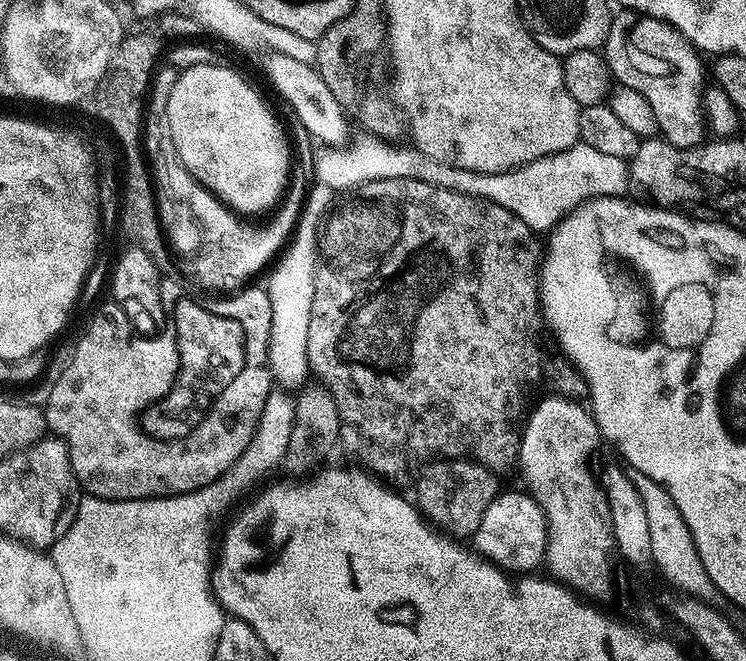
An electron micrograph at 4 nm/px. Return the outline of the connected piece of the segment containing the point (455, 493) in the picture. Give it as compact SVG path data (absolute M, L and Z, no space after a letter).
M437 458L423 465L415 480L415 503L437 527L456 538L475 537L486 506L502 491L497 473L471 458Z

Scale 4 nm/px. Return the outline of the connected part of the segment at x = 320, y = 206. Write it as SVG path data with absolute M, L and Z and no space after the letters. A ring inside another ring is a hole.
M316 182L308 188L307 199L300 211L295 231L290 237L290 243L283 249L279 259L275 261L276 269L269 274L268 284L266 283L272 310L268 365L272 369L275 381L284 383L281 385L292 390L299 389L310 376L306 334L310 334L310 310L314 306L318 233L321 231L326 213L333 207L332 196L334 196L334 189L325 184Z

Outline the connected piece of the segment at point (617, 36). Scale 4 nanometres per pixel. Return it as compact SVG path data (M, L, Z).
M631 10L619 14L613 15L610 34L602 49L615 83L638 90L638 94L650 102L654 118L658 118L659 135L663 139L679 148L693 148L705 139L706 133L706 116L702 111L706 72L700 69L701 57L697 49L665 20Z

